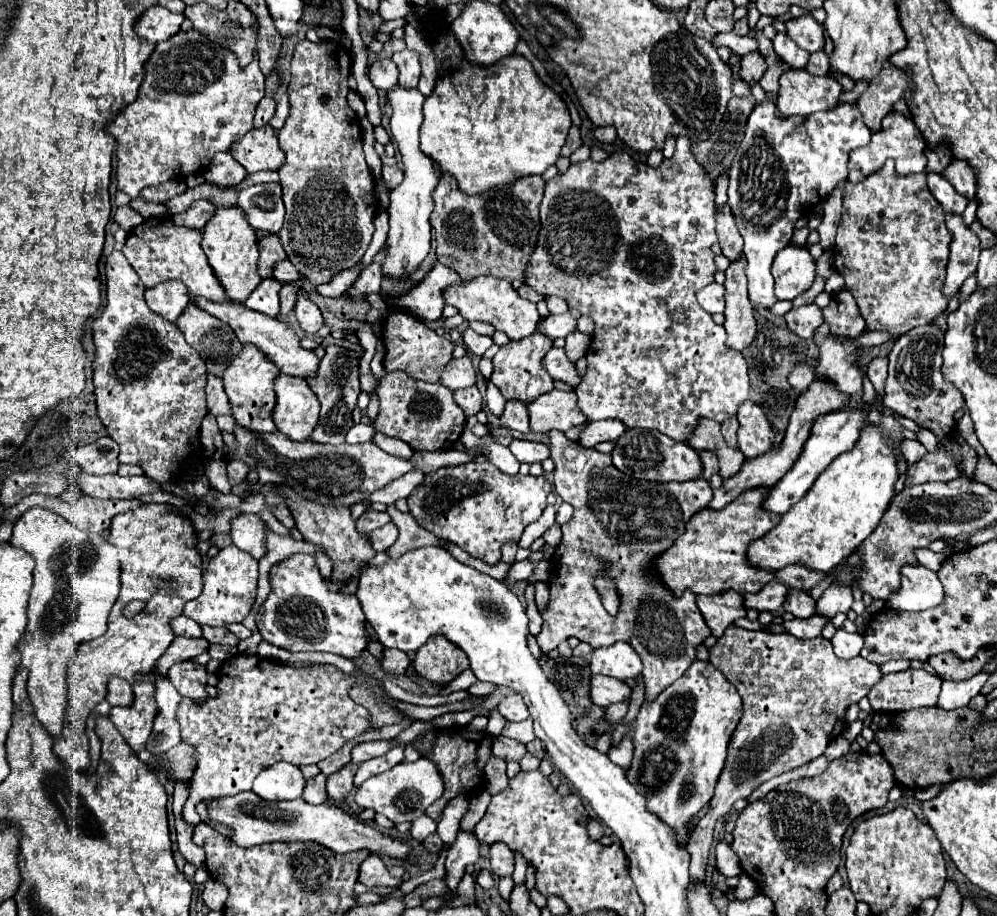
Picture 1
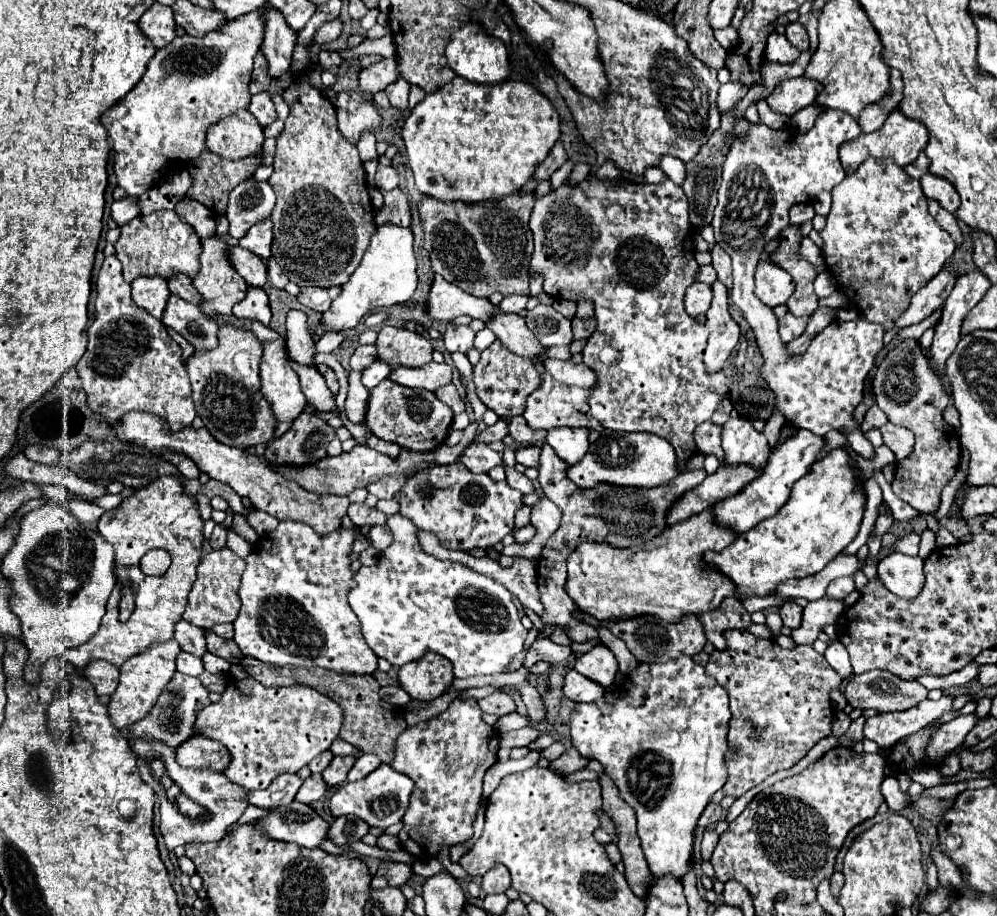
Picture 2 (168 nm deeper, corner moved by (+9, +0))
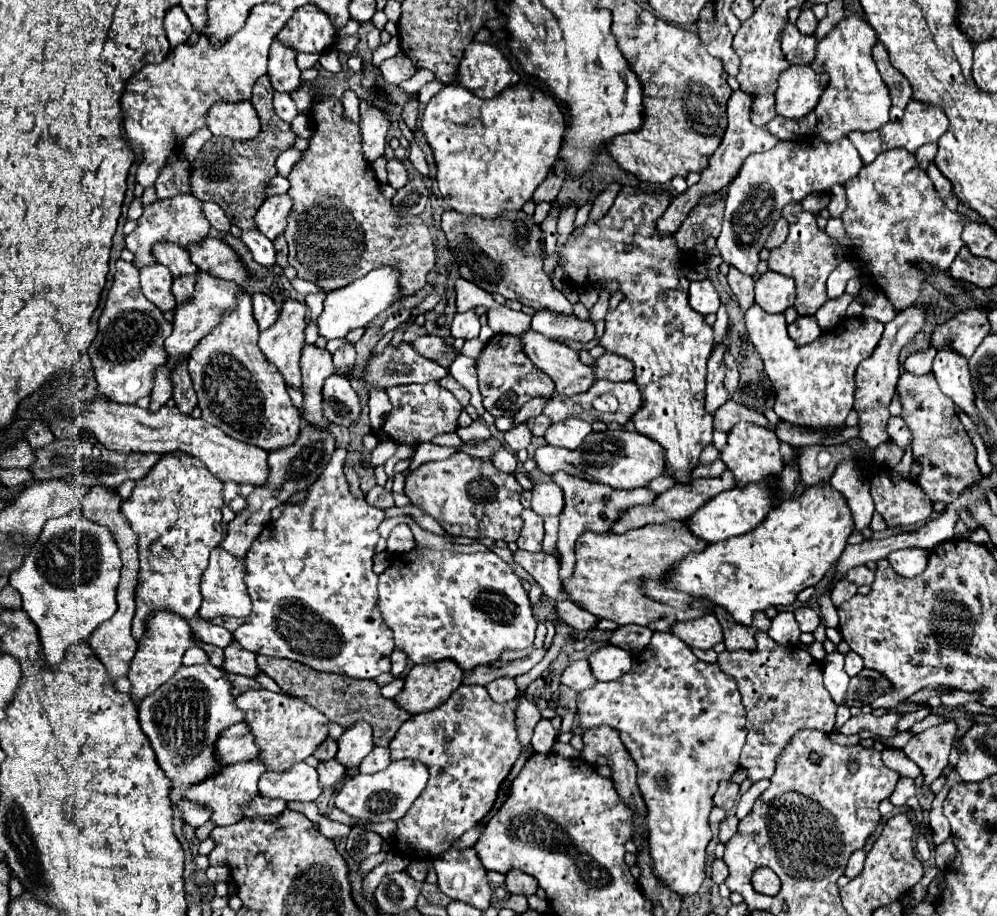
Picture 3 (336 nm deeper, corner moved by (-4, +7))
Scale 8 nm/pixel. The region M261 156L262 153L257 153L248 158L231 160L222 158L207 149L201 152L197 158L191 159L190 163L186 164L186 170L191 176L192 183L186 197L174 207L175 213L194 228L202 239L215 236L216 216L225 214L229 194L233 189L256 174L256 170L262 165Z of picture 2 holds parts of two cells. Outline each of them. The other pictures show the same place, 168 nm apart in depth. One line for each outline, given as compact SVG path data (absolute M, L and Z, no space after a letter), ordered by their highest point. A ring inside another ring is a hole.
M206 149L197 158L191 159L190 163L186 164L186 170L192 179L186 198L200 202L204 208L211 210L215 217L223 216L229 203L229 194L242 182L247 181L256 174L256 170L262 165L261 156L262 153L257 153L248 158L231 160L222 158Z
M185 197L181 202L177 203L174 211L179 218L194 228L197 235L202 239L215 236L216 217L211 213L211 210L204 208L200 202Z

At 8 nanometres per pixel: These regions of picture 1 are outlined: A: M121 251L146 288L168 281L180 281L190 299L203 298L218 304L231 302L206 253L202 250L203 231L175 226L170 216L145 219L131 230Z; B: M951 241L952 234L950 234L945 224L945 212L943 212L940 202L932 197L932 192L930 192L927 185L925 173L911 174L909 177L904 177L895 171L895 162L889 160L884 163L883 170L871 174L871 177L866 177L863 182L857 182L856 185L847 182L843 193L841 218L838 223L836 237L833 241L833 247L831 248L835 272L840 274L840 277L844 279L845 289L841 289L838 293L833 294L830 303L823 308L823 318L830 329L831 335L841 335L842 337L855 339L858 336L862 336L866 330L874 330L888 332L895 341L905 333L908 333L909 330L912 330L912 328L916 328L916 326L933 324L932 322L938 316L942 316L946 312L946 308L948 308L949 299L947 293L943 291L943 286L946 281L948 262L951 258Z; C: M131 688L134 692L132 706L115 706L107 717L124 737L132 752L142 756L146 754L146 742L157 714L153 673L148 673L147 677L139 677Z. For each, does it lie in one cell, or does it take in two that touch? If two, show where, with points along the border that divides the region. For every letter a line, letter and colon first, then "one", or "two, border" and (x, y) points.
A: one
B: two, border (845, 288), (855, 299), (867, 329)
C: one

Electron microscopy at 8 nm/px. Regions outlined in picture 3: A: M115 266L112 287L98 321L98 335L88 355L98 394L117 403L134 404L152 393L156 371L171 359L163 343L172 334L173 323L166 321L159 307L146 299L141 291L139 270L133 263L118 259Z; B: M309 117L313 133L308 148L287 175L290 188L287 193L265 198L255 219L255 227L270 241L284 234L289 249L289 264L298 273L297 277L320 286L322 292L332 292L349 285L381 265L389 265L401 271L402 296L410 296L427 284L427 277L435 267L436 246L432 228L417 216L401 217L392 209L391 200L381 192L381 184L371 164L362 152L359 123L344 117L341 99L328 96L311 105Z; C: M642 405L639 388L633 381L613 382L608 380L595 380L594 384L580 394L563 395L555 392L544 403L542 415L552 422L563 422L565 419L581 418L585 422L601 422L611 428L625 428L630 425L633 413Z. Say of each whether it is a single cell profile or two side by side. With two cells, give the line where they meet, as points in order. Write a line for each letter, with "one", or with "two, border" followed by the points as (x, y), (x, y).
A: one
B: two, border (287, 193), (292, 203), (291, 209), (287, 214), (284, 233)
C: one

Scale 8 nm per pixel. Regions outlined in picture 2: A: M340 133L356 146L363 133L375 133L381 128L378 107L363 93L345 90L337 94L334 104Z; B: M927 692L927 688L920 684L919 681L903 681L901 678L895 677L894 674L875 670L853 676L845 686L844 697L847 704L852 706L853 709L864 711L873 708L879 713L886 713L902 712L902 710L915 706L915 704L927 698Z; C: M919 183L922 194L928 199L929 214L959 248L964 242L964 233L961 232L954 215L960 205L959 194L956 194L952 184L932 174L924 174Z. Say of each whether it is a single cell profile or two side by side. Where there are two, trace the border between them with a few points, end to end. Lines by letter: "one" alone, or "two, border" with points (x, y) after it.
A: one
B: one
C: two, border (928, 200), (935, 201), (953, 214)

